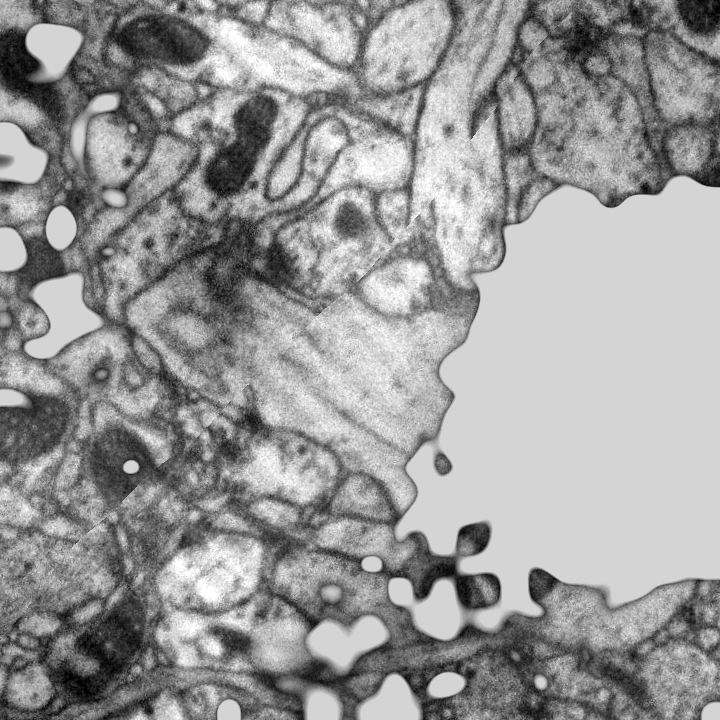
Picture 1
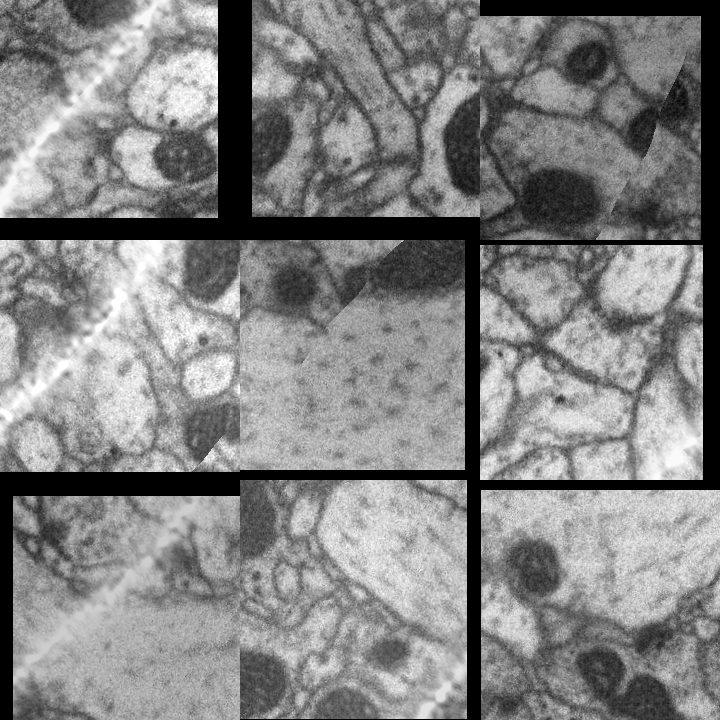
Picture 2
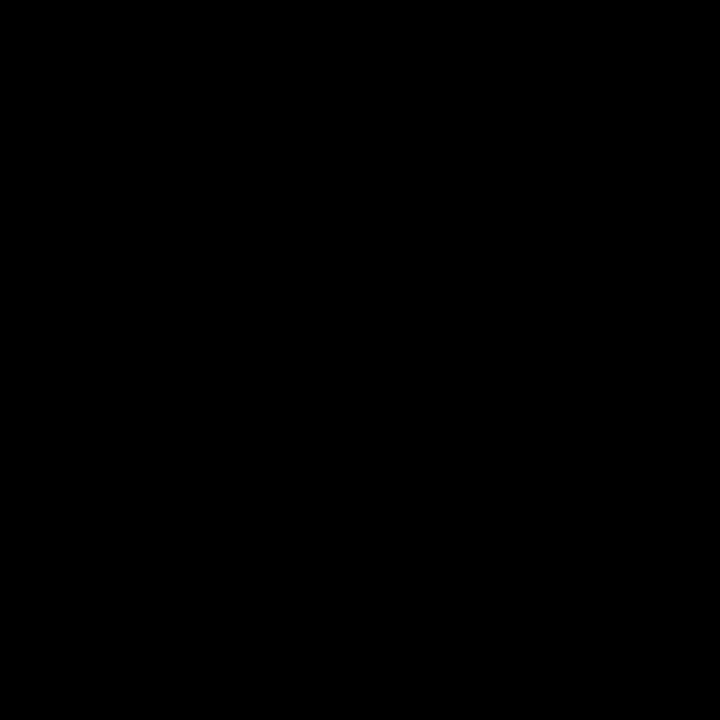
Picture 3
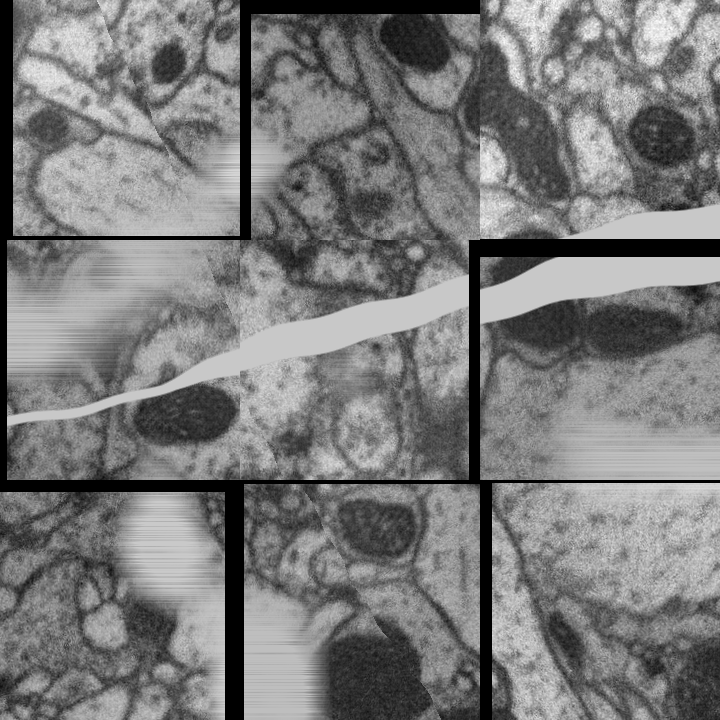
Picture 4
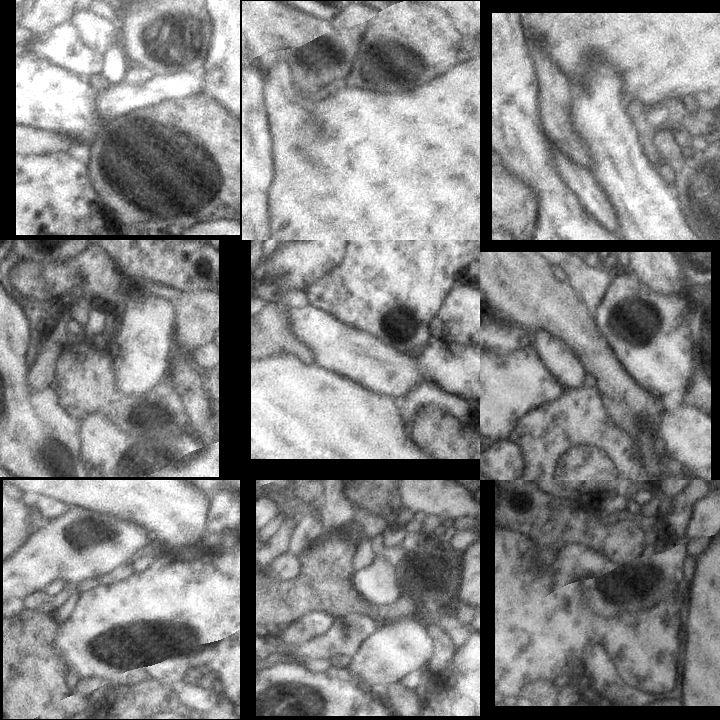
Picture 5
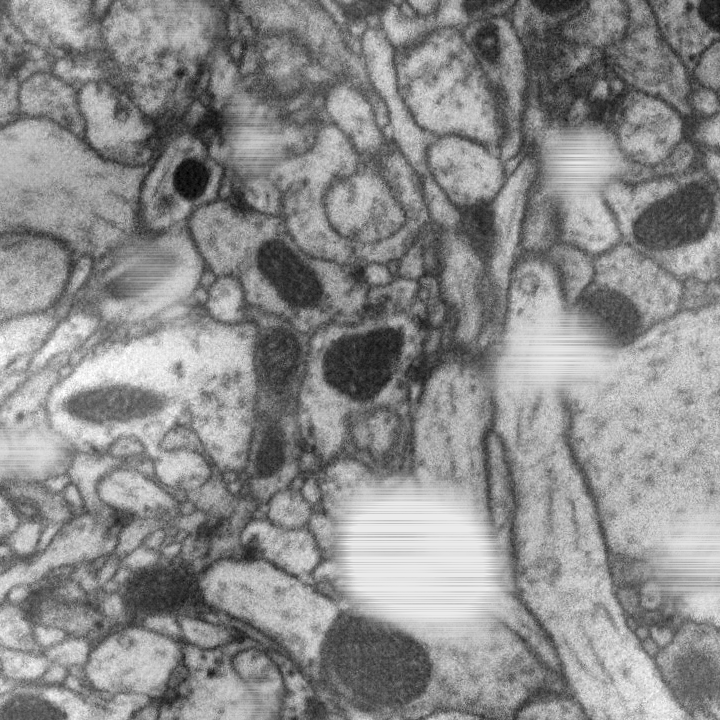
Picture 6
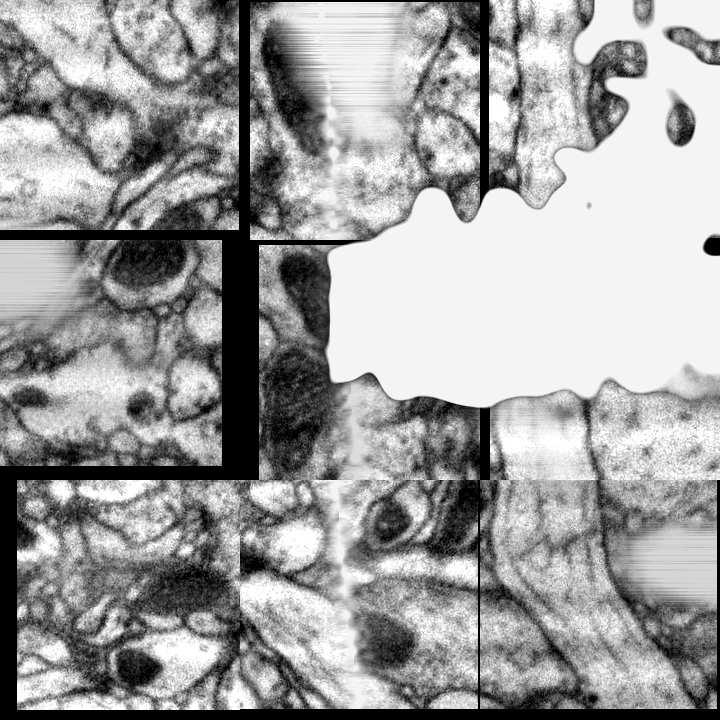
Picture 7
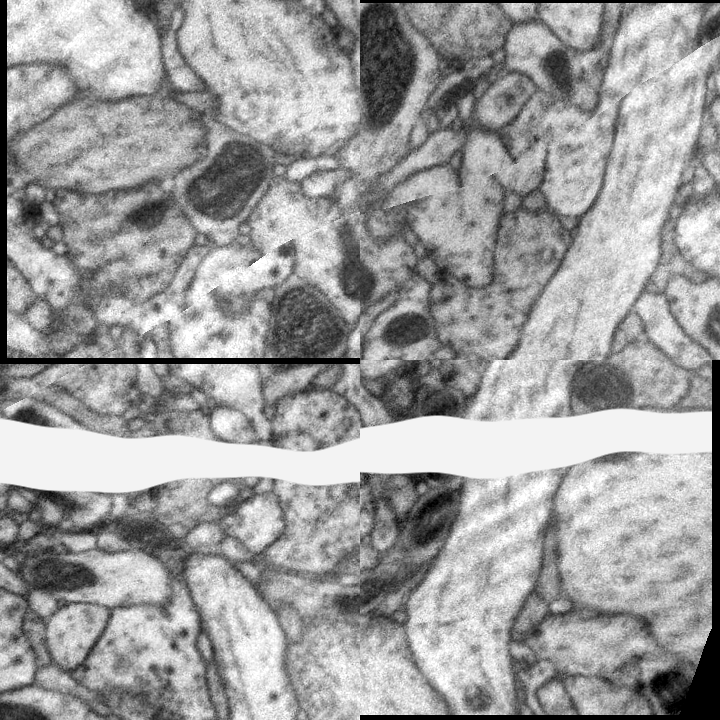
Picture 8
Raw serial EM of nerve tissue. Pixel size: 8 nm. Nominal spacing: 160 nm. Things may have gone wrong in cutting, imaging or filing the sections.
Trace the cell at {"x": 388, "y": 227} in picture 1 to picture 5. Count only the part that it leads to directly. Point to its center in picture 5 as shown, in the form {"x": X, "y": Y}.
{"x": 577, "y": 417}

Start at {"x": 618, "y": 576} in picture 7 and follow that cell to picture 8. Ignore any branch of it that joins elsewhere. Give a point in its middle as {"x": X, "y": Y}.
{"x": 533, "y": 612}

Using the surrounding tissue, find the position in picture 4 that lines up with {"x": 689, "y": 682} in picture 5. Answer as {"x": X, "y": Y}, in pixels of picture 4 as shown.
{"x": 407, "y": 469}

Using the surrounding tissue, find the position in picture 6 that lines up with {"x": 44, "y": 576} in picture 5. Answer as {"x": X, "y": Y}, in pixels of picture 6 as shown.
{"x": 57, "y": 331}

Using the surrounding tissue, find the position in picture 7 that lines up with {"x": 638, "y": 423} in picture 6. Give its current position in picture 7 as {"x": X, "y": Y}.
{"x": 646, "y": 429}

